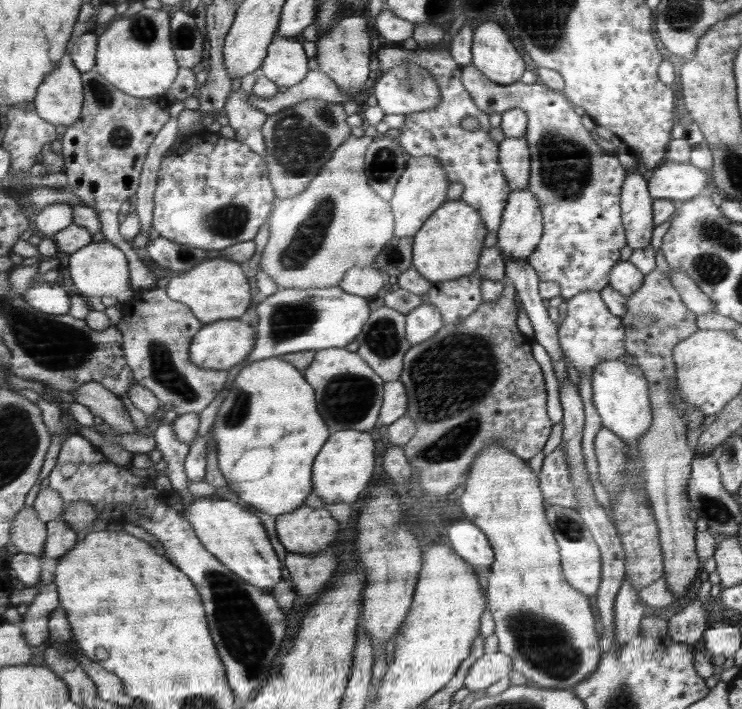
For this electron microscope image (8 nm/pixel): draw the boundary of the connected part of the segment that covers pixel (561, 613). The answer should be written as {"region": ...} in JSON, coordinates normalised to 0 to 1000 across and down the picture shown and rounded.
{"region":[[[662,625],[640,646],[639,661],[636,663],[636,669],[632,670],[631,680],[628,680],[628,690],[620,701],[620,711],[623,711],[623,719],[625,719],[628,731],[642,738],[642,742],[646,742],[647,748],[651,748],[652,753],[656,753],[660,767],[666,773],[667,793],[656,804],[658,829],[655,832],[658,832],[658,860],[660,860],[660,866],[663,866],[663,872],[666,873],[666,891],[671,898],[671,917],[679,920],[682,924],[689,924],[689,928],[693,931],[690,949],[698,948],[698,951],[705,951],[710,959],[720,962],[721,968],[736,972],[771,975],[771,970],[790,959],[803,945],[806,934],[811,928],[811,914],[806,908],[809,906],[809,897],[803,891],[803,872],[798,866],[798,858],[792,852],[792,843],[787,841],[786,834],[776,832],[776,828],[764,819],[748,750],[737,733],[736,704],[730,700],[730,691],[726,688],[725,673],[718,669],[713,659],[713,652],[709,647],[690,642],[683,632],[677,630],[673,625]]]}

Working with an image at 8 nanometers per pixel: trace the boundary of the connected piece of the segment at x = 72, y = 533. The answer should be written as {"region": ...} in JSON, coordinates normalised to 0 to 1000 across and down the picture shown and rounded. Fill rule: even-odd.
{"region":[[[85,731],[67,735],[65,748],[66,762],[59,783],[81,795],[84,787],[94,780],[100,770],[106,767],[105,759],[108,759],[108,753]]]}

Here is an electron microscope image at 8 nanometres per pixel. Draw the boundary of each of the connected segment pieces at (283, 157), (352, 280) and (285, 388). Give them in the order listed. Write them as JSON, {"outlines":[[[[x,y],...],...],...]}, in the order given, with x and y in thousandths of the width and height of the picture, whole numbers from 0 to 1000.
{"outlines":[[[[431,138],[412,140],[361,162],[354,178],[354,193],[360,205],[356,223],[364,237],[364,257],[375,282],[410,271],[415,258],[446,226],[451,210],[469,197],[473,179],[466,173],[466,166],[469,162],[462,147]]],[[[478,375],[469,381],[468,389],[456,402],[480,417],[505,419],[520,396],[505,375]]],[[[360,505],[336,512],[321,525],[305,550],[305,560],[282,614],[287,614],[296,638],[298,663],[310,691],[338,715],[375,729],[404,717],[410,702],[418,697],[420,652],[425,652],[423,646],[437,630],[437,623],[442,623],[442,601],[434,587],[429,587],[425,550],[415,542],[412,530],[404,528],[404,520],[399,522],[377,505]]]]}

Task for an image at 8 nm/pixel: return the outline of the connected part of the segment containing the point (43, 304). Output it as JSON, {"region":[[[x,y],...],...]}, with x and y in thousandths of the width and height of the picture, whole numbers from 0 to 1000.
{"region":[[[81,396],[54,398],[46,406],[40,406],[34,419],[46,434],[70,447],[92,443],[97,437],[97,416]]]}

